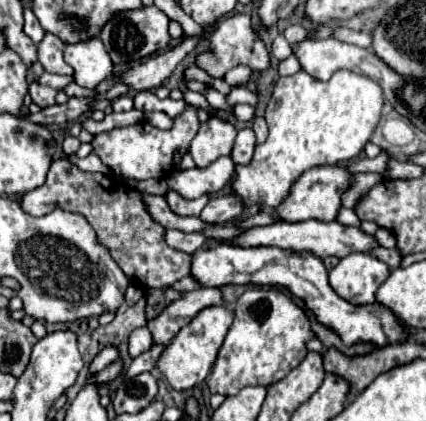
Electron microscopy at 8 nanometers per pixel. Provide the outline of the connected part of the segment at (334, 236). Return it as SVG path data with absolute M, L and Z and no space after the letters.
M279 221L273 225L265 225L265 227L251 227L247 231L243 231L243 235L239 235L239 239L235 239L235 245L241 247L259 247L259 245L267 245L267 247L279 247L279 249L289 249L289 251L311 251L315 255L319 255L321 259L335 255L335 257L345 257L349 253L355 251L371 251L375 247L379 247L377 239L365 231L361 231L359 227L347 227L341 225L339 221L301 221L301 223L287 223L287 221Z

